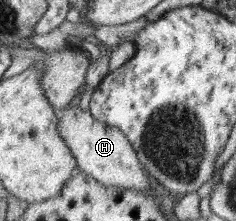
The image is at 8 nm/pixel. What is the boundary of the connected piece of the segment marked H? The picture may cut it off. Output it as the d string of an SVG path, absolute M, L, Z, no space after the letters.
M67 104L57 108L57 111L60 134L77 160L78 168L87 171L94 177L94 180L102 184L131 188L131 190L139 190L143 194L155 194L155 190L149 185L147 172L143 169L134 147L119 128L97 121L90 111L78 106L72 107Z

